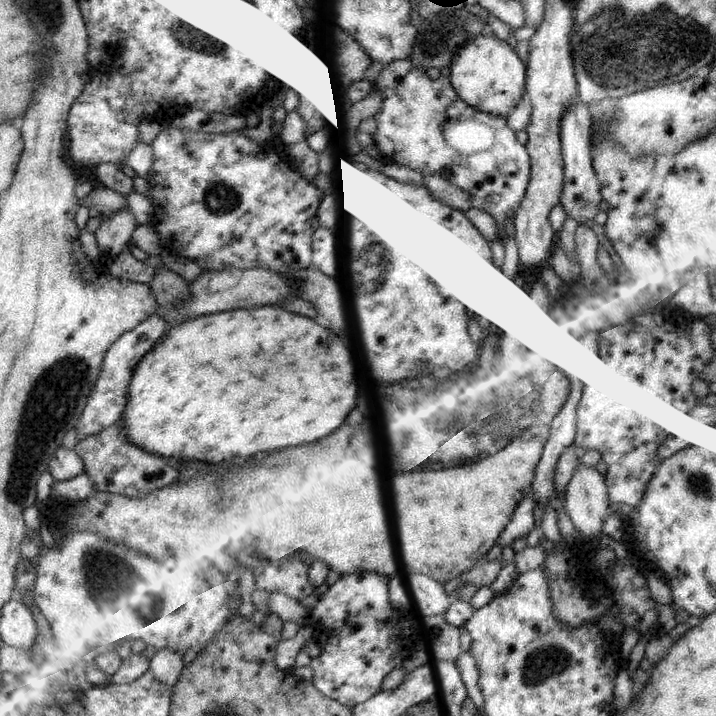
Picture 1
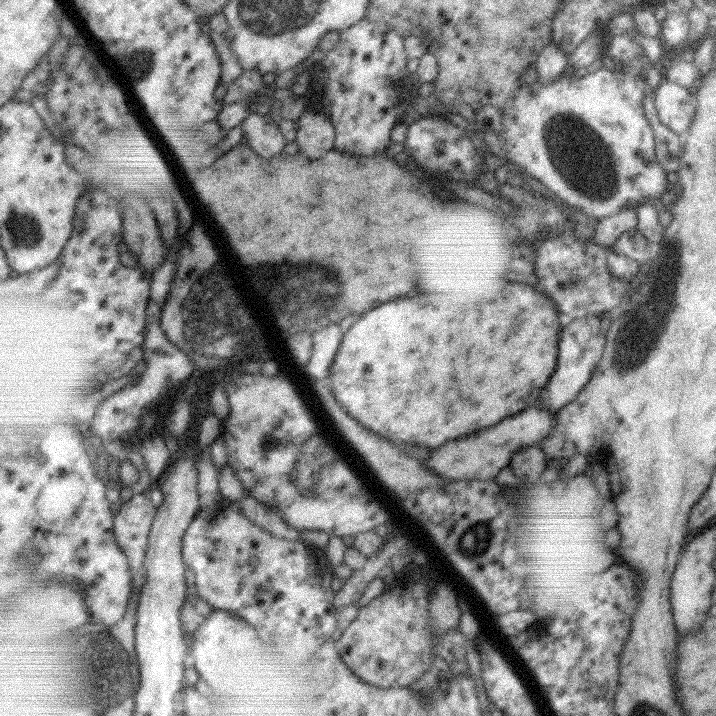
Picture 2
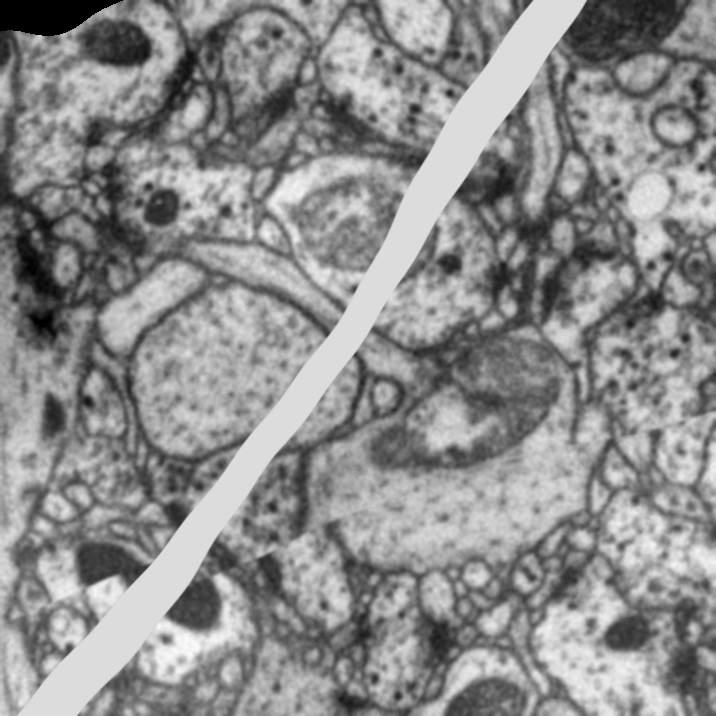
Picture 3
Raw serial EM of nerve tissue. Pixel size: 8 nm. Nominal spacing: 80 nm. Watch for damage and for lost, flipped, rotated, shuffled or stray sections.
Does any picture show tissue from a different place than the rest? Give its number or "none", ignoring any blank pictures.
none

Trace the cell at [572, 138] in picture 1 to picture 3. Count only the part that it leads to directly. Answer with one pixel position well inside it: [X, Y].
[573, 177]

